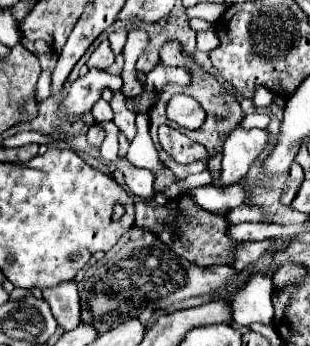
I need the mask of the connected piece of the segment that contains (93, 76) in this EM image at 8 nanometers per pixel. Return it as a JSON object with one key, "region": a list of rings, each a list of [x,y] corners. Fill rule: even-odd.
{"region":[[[89,69],[85,77],[79,77],[71,87],[67,97],[59,103],[59,111],[63,115],[83,115],[93,109],[93,105],[101,99],[103,89],[121,91],[123,79],[119,75],[109,75],[103,69]]]}

